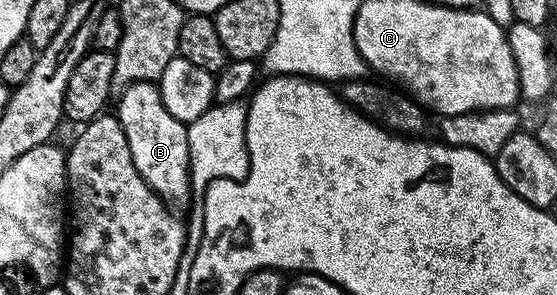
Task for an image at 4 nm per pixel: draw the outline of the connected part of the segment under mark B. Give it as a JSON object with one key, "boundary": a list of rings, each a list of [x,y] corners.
{"boundary":[[[153,81],[138,82],[119,93],[120,112],[118,119],[124,128],[126,142],[130,146],[130,158],[134,158],[134,166],[138,174],[142,174],[145,182],[161,196],[165,202],[184,200],[190,196],[190,177],[188,174],[188,125],[183,124],[166,106],[160,97],[159,87]]]}

